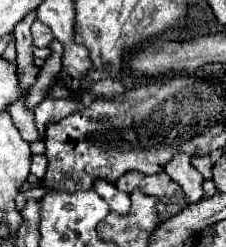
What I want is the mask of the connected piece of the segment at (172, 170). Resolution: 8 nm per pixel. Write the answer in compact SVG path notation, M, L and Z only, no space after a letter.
M175 154L175 158L167 162L165 172L183 188L185 196L191 202L199 202L203 198L203 176L191 166L191 158L187 158L187 154Z

